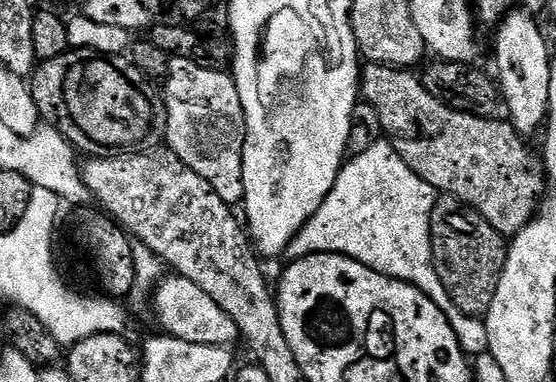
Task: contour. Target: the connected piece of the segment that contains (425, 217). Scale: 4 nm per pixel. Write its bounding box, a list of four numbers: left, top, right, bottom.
[287,140,489,358]

